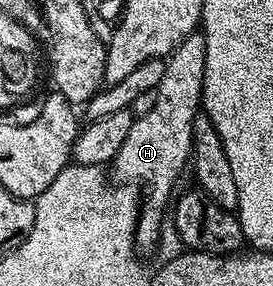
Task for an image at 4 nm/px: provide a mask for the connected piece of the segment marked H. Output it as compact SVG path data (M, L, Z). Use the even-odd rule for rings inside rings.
M196 30L173 50L170 56L166 57L165 75L161 77L161 82L157 88L157 102L154 103L153 110L149 114L135 119L133 126L129 130L129 135L125 142L121 142L121 150L117 150L113 161L115 168L114 179L119 182L126 182L132 186L144 184L147 193L144 191L141 196L141 207L139 209L139 221L135 227L135 246L140 253L154 253L159 246L159 238L163 235L165 221L163 221L163 211L168 211L172 203L173 195L171 191L175 188L175 183L179 180L183 168L188 167L191 159L191 143L195 135L193 134L193 122L196 116L200 115L203 103L203 79L205 78L205 38L202 31Z

